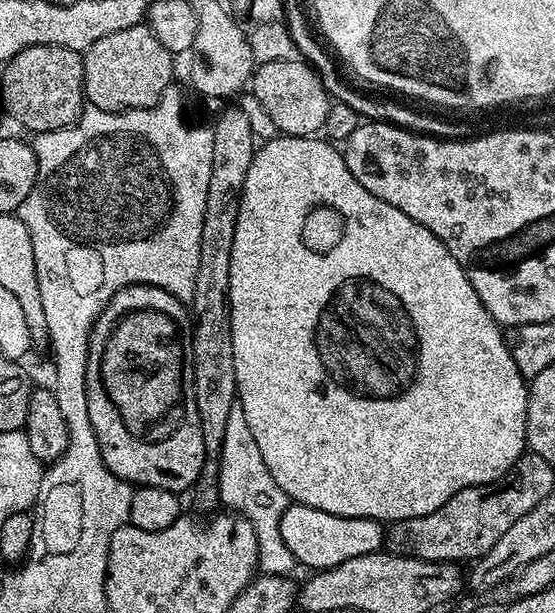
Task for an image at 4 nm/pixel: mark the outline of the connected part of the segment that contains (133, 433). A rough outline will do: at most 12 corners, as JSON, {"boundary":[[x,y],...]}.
{"boundary":[[125,286],[87,340],[89,424],[124,482],[207,461],[193,318]]}

